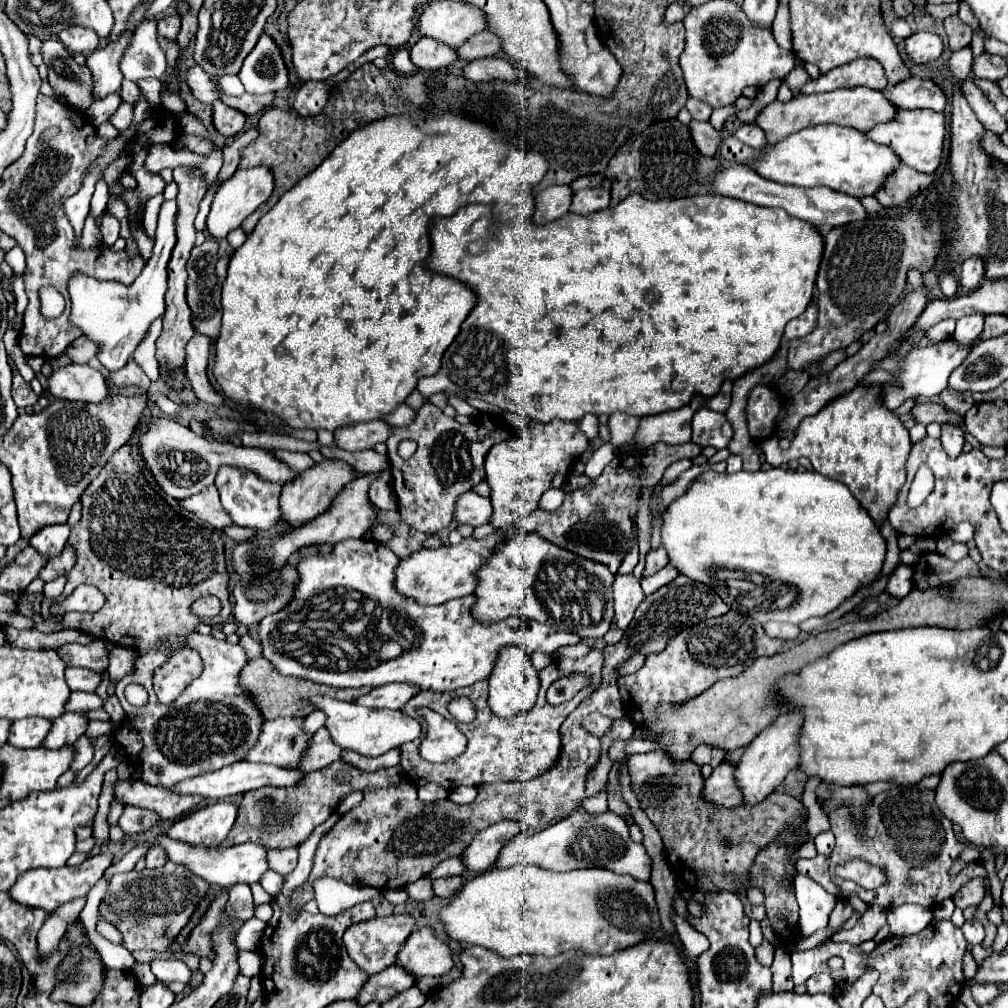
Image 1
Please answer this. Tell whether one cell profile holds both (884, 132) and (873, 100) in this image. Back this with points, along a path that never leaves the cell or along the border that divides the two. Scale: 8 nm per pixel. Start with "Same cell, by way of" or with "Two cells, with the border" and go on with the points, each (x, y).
Two cells, with the border (865, 134), (867, 131), (869, 131), (870, 128), (873, 128), (875, 125), (891, 121), (891, 119), (894, 117), (894, 112), (897, 112), (897, 108)

